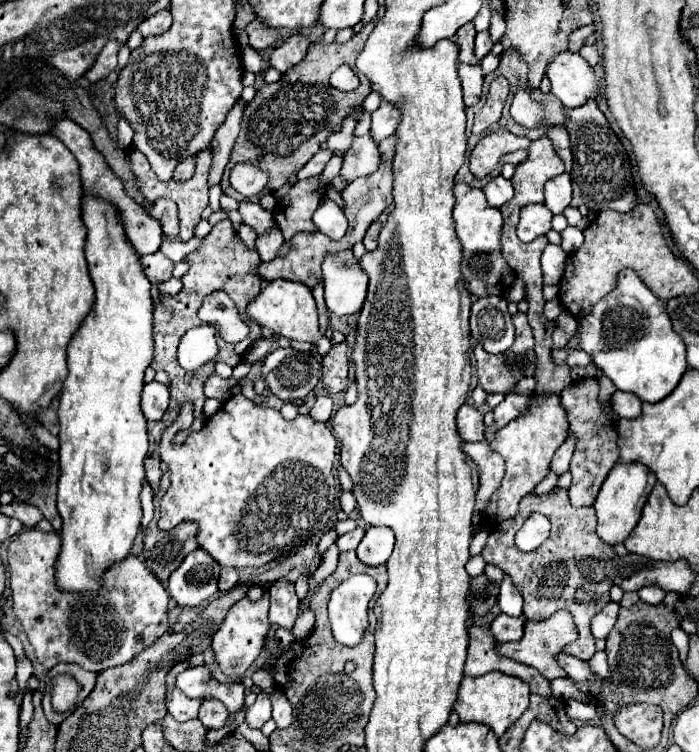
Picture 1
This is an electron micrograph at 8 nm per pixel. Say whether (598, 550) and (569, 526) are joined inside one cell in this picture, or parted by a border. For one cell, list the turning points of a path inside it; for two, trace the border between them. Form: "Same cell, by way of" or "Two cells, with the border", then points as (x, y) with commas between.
Same cell, by way of (587, 549)

